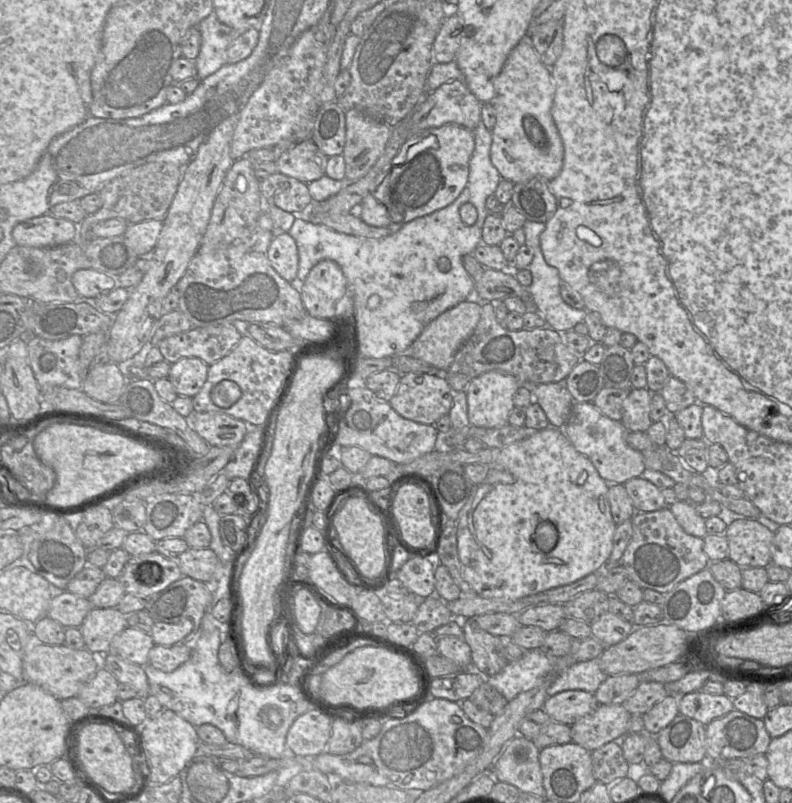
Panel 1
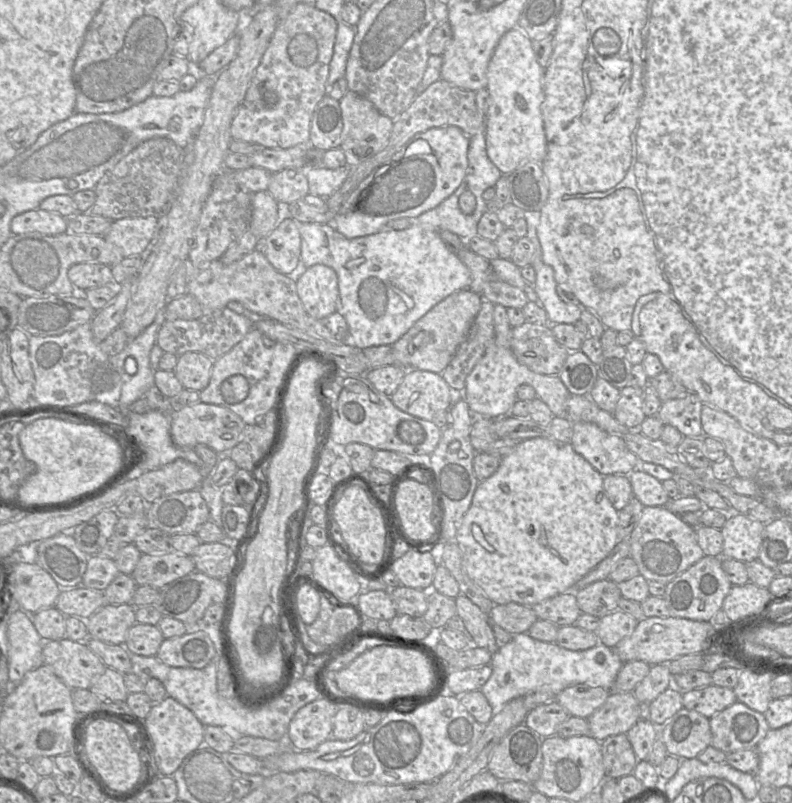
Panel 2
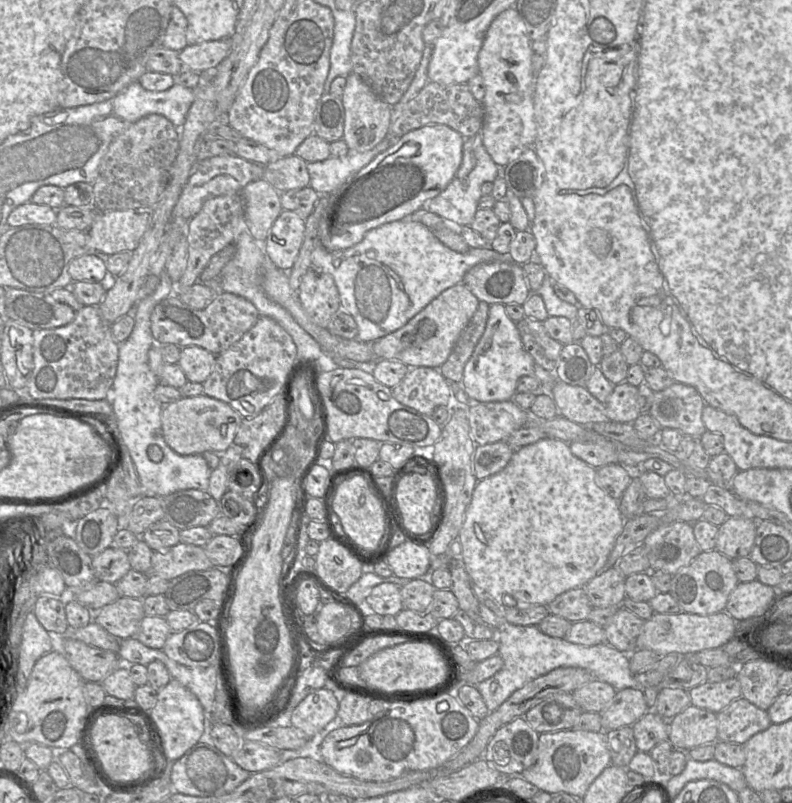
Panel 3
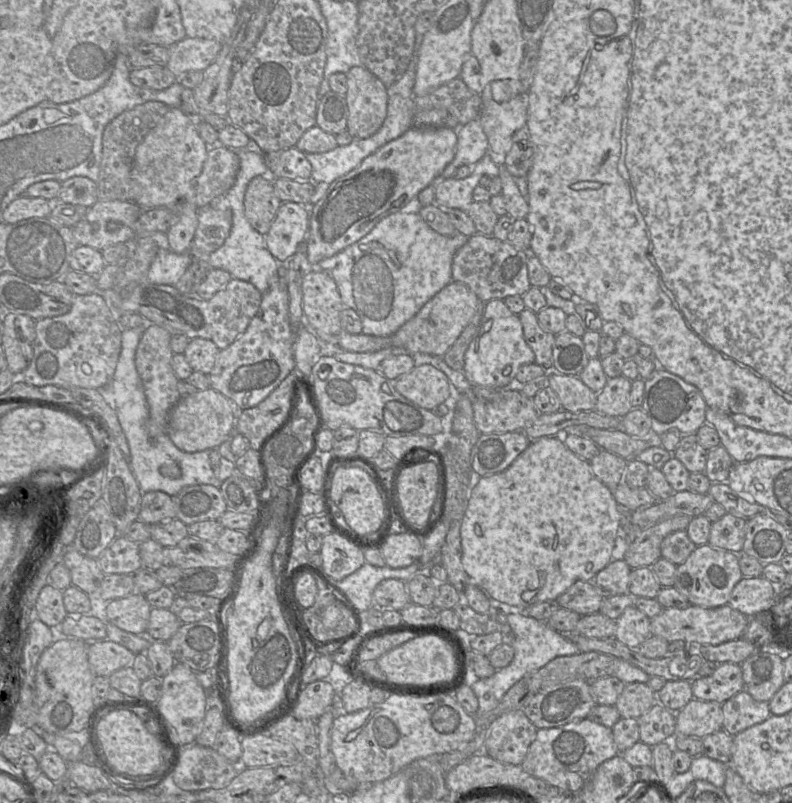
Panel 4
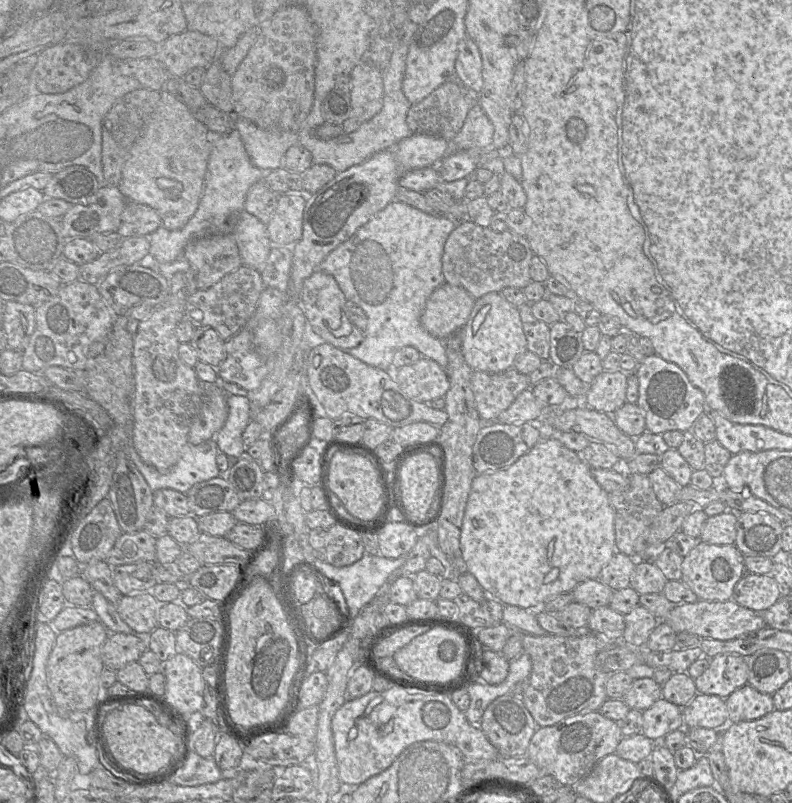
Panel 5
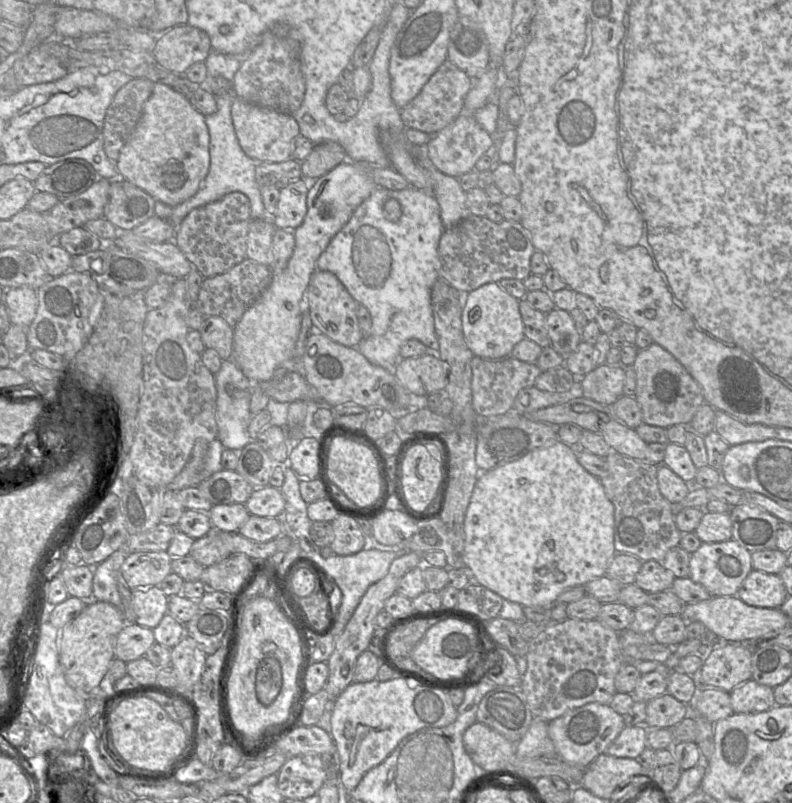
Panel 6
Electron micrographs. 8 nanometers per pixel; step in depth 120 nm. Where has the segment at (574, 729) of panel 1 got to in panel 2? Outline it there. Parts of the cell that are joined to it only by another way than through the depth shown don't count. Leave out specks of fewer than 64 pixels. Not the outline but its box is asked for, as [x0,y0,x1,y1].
[587,692,640,741]

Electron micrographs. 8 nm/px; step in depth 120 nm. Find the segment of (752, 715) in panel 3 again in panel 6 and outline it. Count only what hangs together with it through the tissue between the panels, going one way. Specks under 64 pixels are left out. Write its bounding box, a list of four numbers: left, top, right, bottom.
[730,679,775,713]

